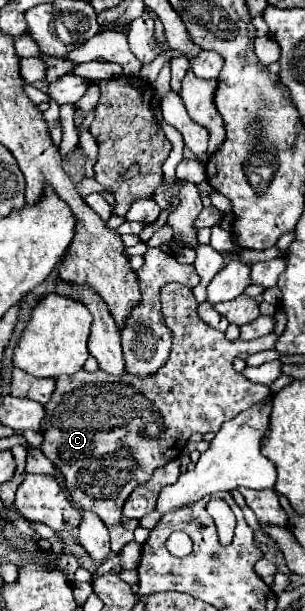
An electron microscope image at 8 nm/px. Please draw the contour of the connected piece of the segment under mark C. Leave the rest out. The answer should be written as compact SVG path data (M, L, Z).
M165 284L161 304L163 318L175 332L171 356L161 370L141 378L127 372L113 376L101 368L95 372L81 368L77 374L57 378L53 398L45 404L43 444L39 448L57 466L75 506L95 512L105 522L114 553L133 540L133 532L121 524L121 508L129 494L147 482L153 470L175 460L191 434L219 432L225 420L267 402L271 394L265 384L249 382L237 374L231 362L241 352L273 350L277 334L251 342L229 342L223 332L199 318L193 292L183 284Z

